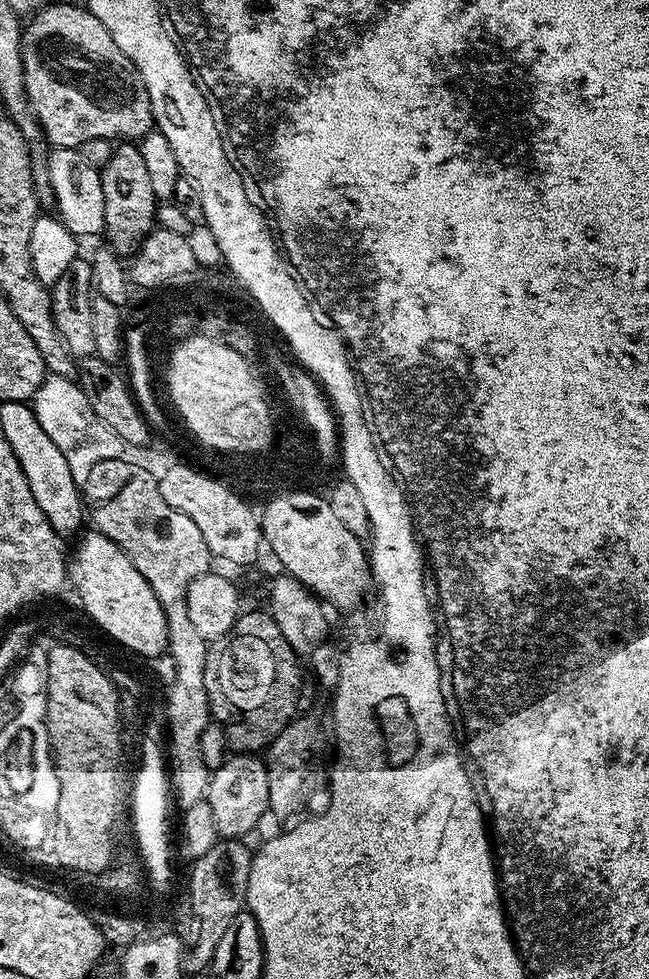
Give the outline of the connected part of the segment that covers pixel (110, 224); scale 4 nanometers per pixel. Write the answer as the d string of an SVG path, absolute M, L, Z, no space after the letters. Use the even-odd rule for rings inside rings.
M132 142L117 143L113 147L110 162L106 162L99 173L104 203L103 235L108 236L107 247L120 258L131 257L140 251L141 244L158 224L158 201L154 189L150 187L150 177L139 147Z

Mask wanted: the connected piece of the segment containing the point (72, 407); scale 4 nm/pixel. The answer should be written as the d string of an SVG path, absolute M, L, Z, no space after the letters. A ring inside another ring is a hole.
M49 375L32 397L30 407L36 413L38 426L42 426L42 430L46 430L46 435L54 441L54 446L62 450L76 484L83 486L90 470L94 470L98 462L123 457L126 447L124 440L118 438L118 434L114 434L114 430L110 430L110 426L106 426L106 422L102 422L94 410L90 410L90 402L86 402L86 394L75 379Z

